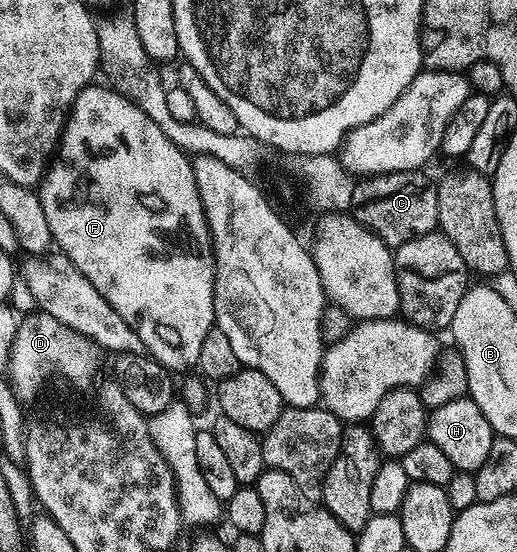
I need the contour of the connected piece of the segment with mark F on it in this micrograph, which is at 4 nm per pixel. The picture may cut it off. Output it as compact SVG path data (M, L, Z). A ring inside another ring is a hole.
M93 83L87 85L74 99L72 110L68 112L68 121L64 125L64 134L60 137L58 156L49 164L39 186L42 211L46 211L46 219L50 222L50 235L55 248L63 253L66 259L74 263L78 269L94 285L102 298L106 299L114 310L118 311L126 323L142 339L147 356L170 371L193 368L198 355L202 351L202 343L206 335L214 328L214 271L216 260L212 254L212 236L206 223L206 215L202 211L202 199L198 195L198 185L194 183L194 173L189 154L179 149L169 137L142 111L131 97L123 97L116 89L107 89L104 85Z

